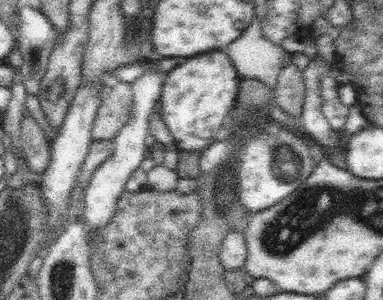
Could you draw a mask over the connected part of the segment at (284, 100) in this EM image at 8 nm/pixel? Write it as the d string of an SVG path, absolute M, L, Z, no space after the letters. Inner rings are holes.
M287 64L278 74L275 102L289 116L299 119L306 92L304 72L294 64Z

